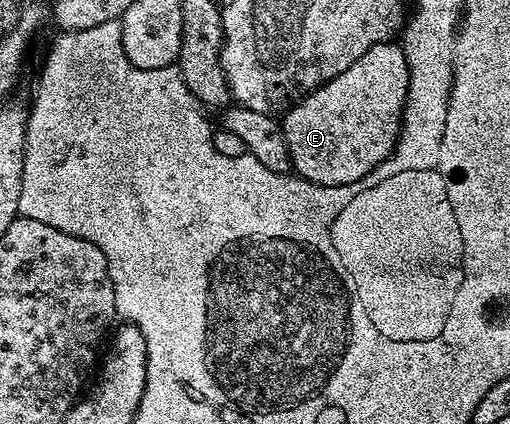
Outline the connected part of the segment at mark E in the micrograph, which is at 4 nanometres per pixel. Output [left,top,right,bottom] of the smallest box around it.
[281,41,409,185]

